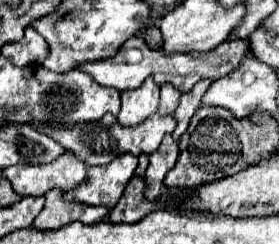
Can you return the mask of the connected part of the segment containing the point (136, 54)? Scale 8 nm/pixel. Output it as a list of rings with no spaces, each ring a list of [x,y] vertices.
[[[132,37],[122,45],[122,49],[118,49],[118,53],[114,57],[108,57],[106,61],[92,61],[78,69],[92,75],[94,81],[98,81],[100,85],[114,87],[118,91],[136,89],[148,75],[152,75],[158,85],[172,83],[178,91],[186,93],[202,79],[216,81],[216,79],[228,75],[240,63],[244,53],[248,53],[248,45],[242,39],[226,39],[224,43],[220,43],[218,47],[210,49],[206,53],[162,53],[162,51],[152,51],[142,37]]]

